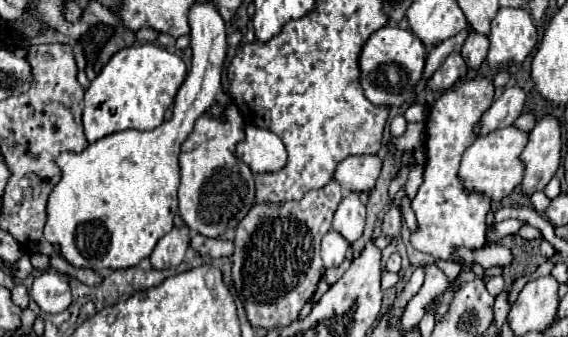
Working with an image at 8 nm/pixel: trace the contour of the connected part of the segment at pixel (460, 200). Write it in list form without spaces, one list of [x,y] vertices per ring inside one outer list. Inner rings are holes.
[[[485,77],[467,79],[459,87],[445,91],[429,111],[425,175],[415,199],[411,201],[419,231],[411,233],[411,245],[437,259],[459,261],[455,257],[455,247],[475,251],[485,245],[485,215],[489,211],[489,199],[483,199],[479,193],[467,193],[457,173],[463,151],[477,139],[475,127],[491,107],[493,93],[493,81]]]

